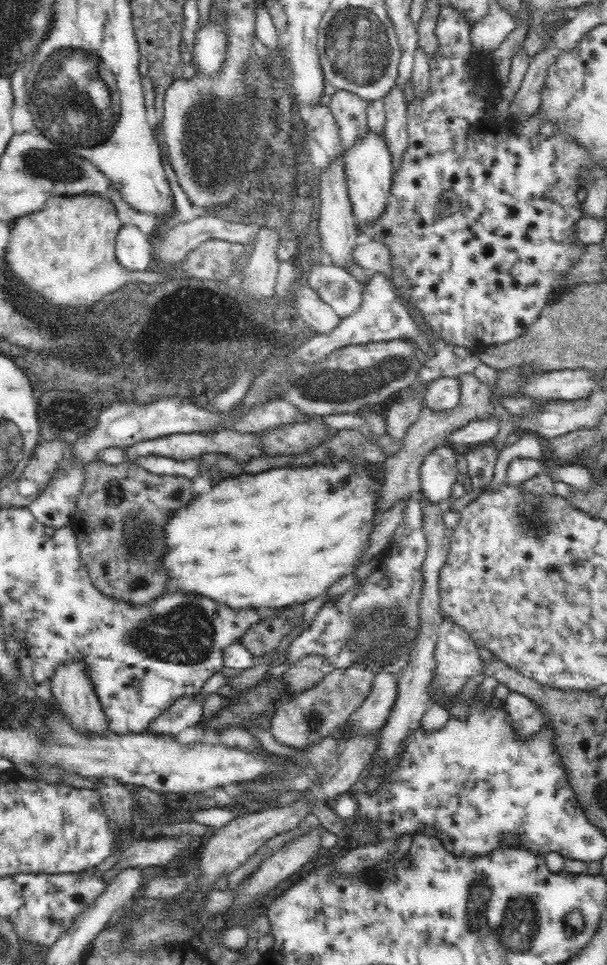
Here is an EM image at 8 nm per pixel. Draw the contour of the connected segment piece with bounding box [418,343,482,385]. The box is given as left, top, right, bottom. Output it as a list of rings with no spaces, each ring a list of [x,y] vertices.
[[[445,343],[437,350],[434,357],[429,356],[426,367],[420,372],[418,380],[424,380],[428,385],[442,377],[461,377],[473,373],[480,364],[480,349],[468,349]]]

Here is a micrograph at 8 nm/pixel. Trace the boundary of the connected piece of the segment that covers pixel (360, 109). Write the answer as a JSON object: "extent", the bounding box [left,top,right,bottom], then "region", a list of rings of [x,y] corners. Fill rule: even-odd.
{"extent":[329,89,369,148],"region":[[[338,89],[329,103],[330,110],[342,128],[344,148],[346,148],[358,135],[364,135],[368,130],[367,106],[369,101],[358,98],[349,90]]]}

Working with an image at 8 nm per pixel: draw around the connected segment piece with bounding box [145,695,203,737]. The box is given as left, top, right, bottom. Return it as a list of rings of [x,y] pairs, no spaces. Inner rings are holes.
[[[200,695],[184,696],[176,700],[174,706],[168,708],[166,712],[151,720],[145,732],[152,736],[175,737],[182,730],[198,724],[202,714],[202,697]]]

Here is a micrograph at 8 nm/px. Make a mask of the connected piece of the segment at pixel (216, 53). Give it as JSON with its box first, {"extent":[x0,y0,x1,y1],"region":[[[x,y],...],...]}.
{"extent":[193,25,225,71],"region":[[[206,25],[197,32],[194,44],[193,60],[197,68],[204,71],[215,71],[219,69],[223,52],[225,49],[225,38],[219,32],[217,26]]]}

